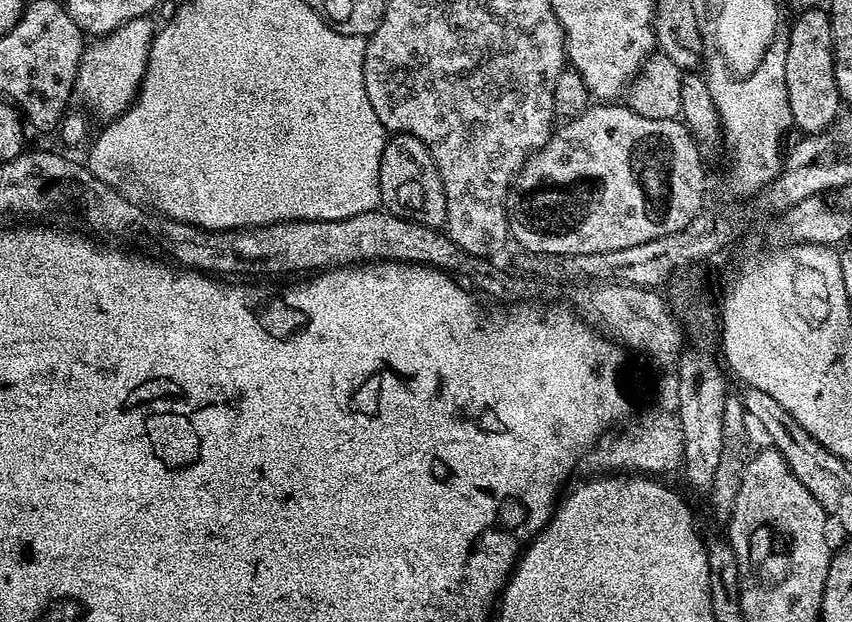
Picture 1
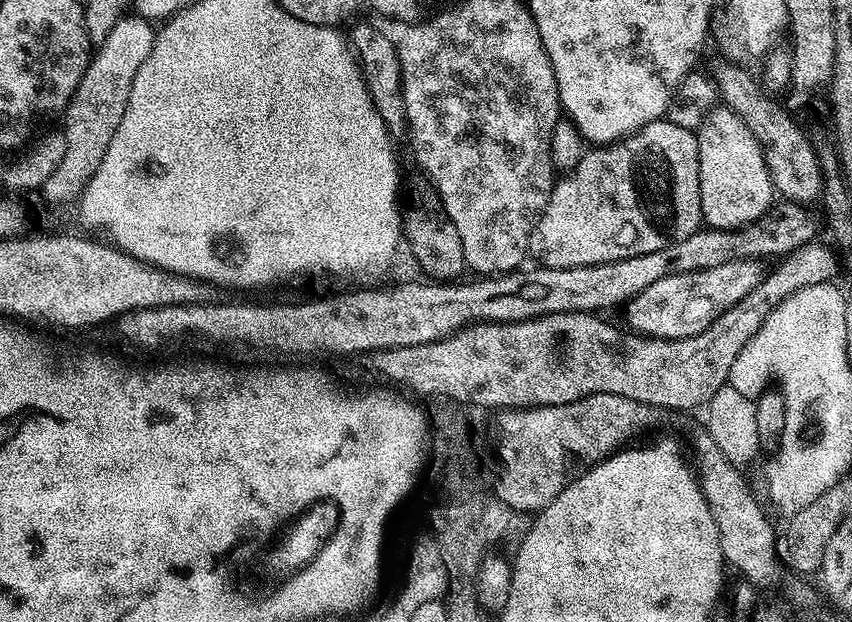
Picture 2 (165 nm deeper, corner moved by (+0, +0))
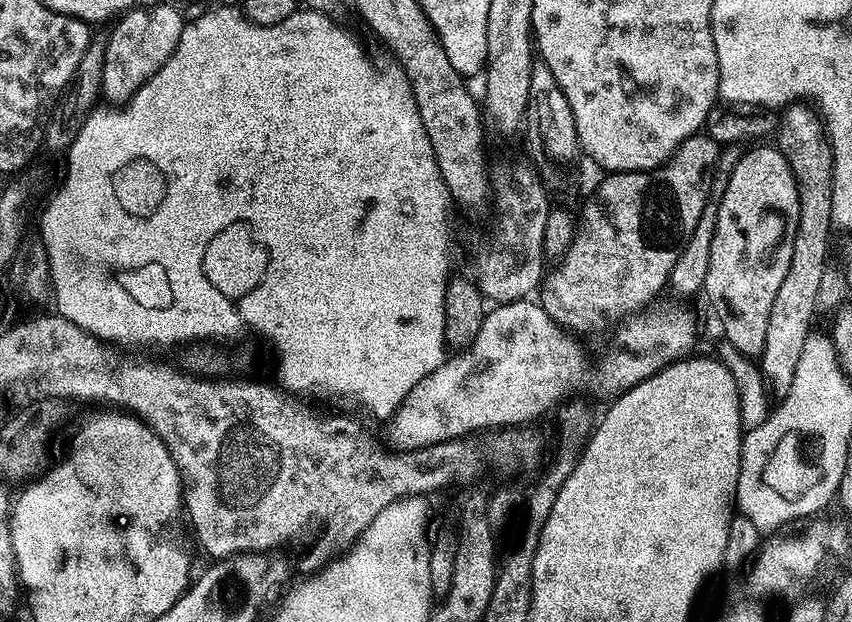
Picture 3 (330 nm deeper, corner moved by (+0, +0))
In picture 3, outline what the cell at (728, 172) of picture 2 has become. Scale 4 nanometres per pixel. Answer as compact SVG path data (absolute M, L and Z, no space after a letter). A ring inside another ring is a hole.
M775 146L769 148L752 148L736 165L732 168L732 173L728 176L728 185L720 192L720 205L718 206L718 222L714 226L714 242L710 242L710 270L706 270L706 282L702 289L703 295L708 295L708 300L712 303L712 308L716 311L716 316L720 319L720 328L723 339L729 340L751 358L758 358L762 354L762 346L766 342L766 321L770 318L770 306L774 303L774 298L778 294L779 287L782 286L782 278L786 278L786 270L790 270L790 254L794 254L794 234L798 230L798 214L800 213L800 203L798 202L798 186L794 182L794 174L786 162L786 158L780 153L780 149Z

